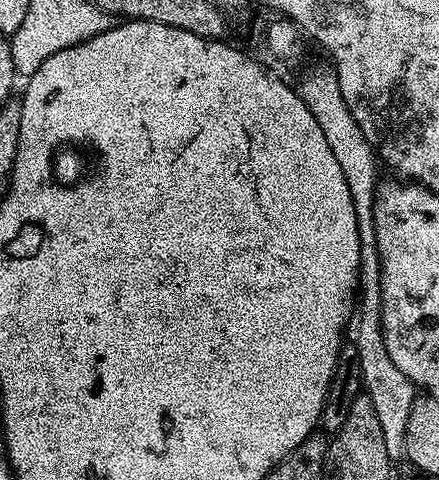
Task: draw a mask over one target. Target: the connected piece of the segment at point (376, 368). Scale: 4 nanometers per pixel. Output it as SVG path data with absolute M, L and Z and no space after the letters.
M332 66L317 67L313 75L309 75L299 86L301 100L311 109L311 117L323 129L323 137L327 137L327 146L339 160L343 168L343 177L347 177L347 189L351 189L351 201L355 201L357 228L361 253L357 270L357 286L359 298L355 303L355 314L347 328L348 338L353 338L353 347L357 350L357 363L361 366L361 379L365 382L364 394L369 396L375 409L375 417L379 417L379 425L383 428L383 445L387 445L390 460L397 461L405 454L404 438L407 437L407 419L411 414L412 403L419 394L413 382L391 361L391 353L387 353L387 341L383 335L383 281L381 280L381 258L375 235L373 207L377 204L377 167L379 159L372 145L363 137L363 129L359 129L359 121L351 117L351 109L347 109L347 101L343 101L343 93L339 89L336 70Z

